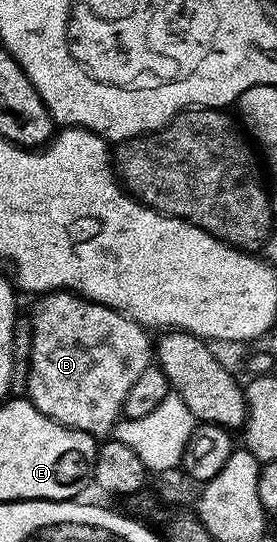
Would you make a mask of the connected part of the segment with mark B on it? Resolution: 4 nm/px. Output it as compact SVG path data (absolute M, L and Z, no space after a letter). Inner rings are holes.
M69 290L42 294L29 317L32 333L32 355L27 363L28 400L36 409L61 425L83 430L96 437L106 436L121 415L127 393L136 379L153 361L153 341L144 326L115 312L113 308L87 300Z

